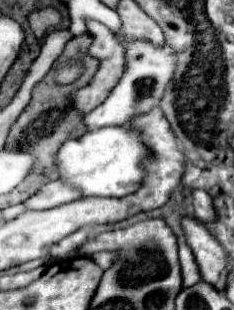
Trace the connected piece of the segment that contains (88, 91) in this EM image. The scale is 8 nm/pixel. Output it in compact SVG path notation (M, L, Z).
M95 20L86 22L88 33L94 37L92 53L96 59L100 59L100 69L90 81L90 85L78 89L72 95L74 107L82 111L84 115L90 113L94 107L98 107L108 97L108 93L114 89L114 85L122 77L124 65L126 65L124 47L116 41L110 29Z

